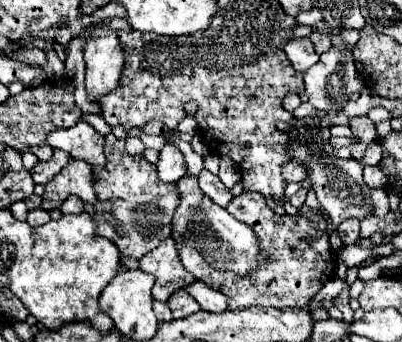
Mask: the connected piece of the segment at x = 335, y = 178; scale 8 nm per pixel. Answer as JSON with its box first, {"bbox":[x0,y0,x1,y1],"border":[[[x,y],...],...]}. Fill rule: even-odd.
{"bbox":[283,117,383,225],"border":[[[305,117],[305,119],[291,119],[283,133],[289,137],[289,143],[285,145],[289,159],[301,163],[307,171],[307,179],[311,181],[319,203],[329,213],[333,225],[339,225],[343,219],[349,217],[365,217],[371,213],[371,199],[369,199],[369,187],[363,181],[363,169],[367,165],[377,165],[381,161],[383,149],[379,149],[379,143],[369,143],[363,159],[341,159],[335,155],[335,147],[329,141],[329,123],[325,119],[317,117]]]}

